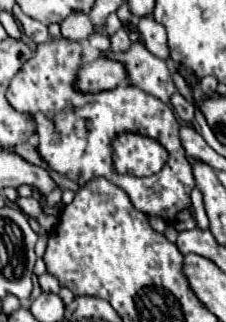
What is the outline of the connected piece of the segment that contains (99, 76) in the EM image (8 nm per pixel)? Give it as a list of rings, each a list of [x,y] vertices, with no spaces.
[[[99,56],[81,68],[75,86],[83,92],[111,90],[111,88],[119,86],[125,80],[125,76],[127,76],[127,72],[125,72],[123,62],[111,60],[107,56]]]

